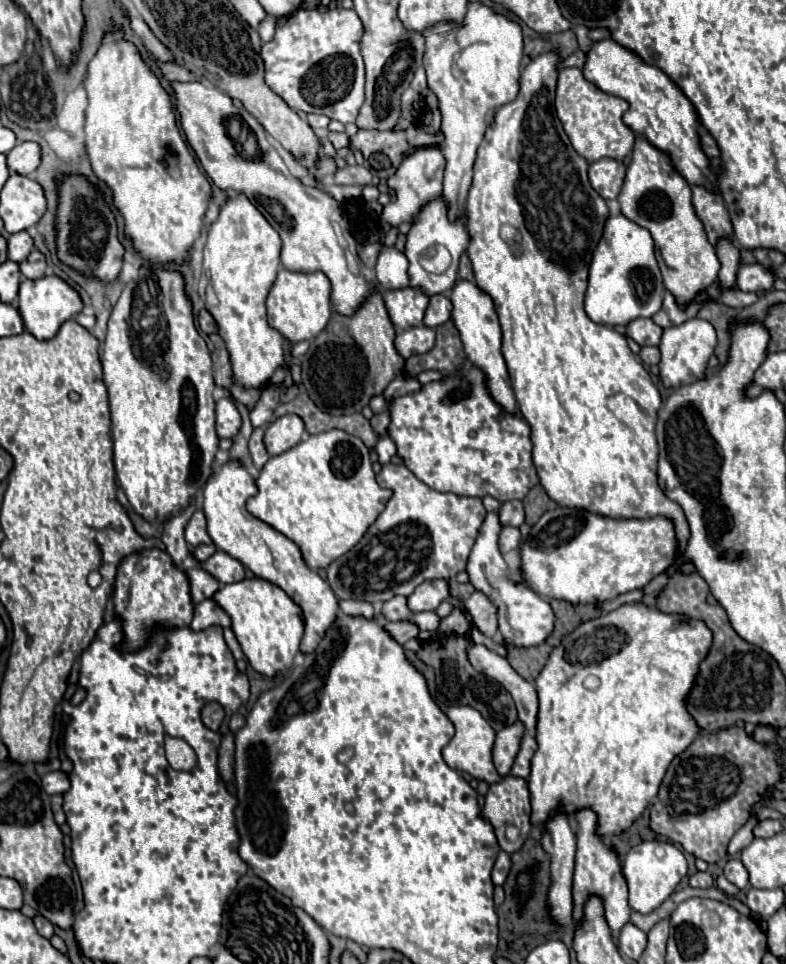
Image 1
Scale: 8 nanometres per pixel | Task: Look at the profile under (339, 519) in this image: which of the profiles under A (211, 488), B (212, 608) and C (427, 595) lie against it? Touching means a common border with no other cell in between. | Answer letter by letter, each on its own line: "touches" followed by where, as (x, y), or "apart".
A: touches (277, 529)
B: apart
C: apart

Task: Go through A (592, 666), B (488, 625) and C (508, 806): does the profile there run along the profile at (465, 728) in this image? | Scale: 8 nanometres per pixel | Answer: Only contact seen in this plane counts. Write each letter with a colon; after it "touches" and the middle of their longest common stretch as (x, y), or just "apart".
A: apart
B: apart
C: touches (497, 782)

